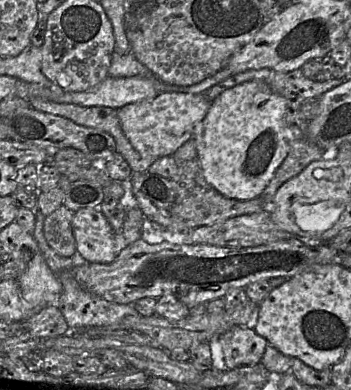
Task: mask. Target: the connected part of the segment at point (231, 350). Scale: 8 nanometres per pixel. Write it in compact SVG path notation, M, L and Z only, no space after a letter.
M235 326L219 336L224 361L229 370L260 363L268 344L254 329Z

